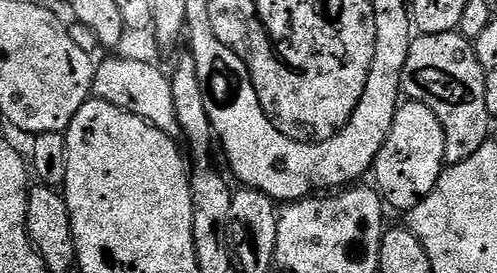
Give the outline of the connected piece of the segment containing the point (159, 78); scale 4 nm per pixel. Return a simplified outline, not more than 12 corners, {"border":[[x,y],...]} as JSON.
{"border":[[99,60],[93,96],[179,136],[170,78],[150,61]]}

